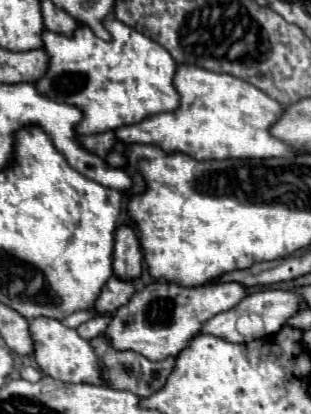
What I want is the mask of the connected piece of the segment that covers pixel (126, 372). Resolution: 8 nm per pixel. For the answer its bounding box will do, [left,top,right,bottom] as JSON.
[90,335,174,397]

